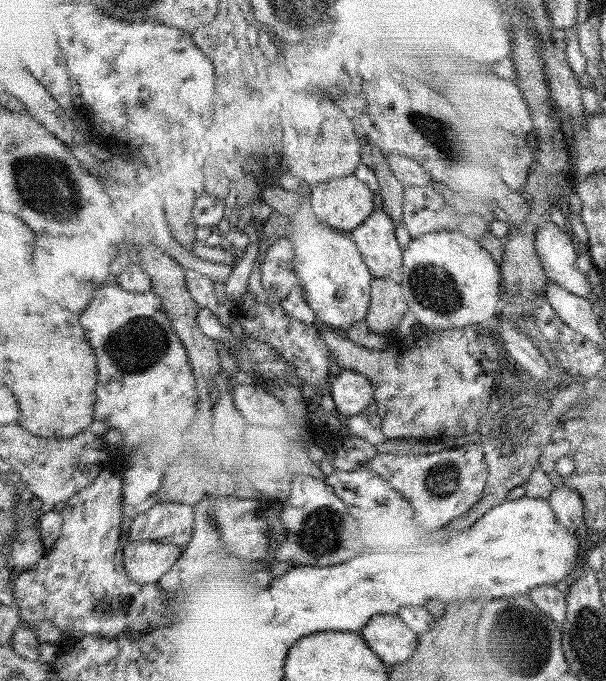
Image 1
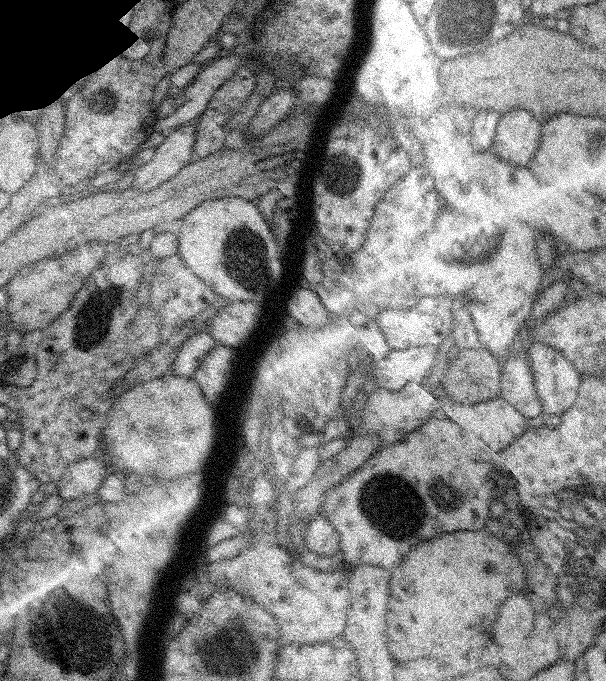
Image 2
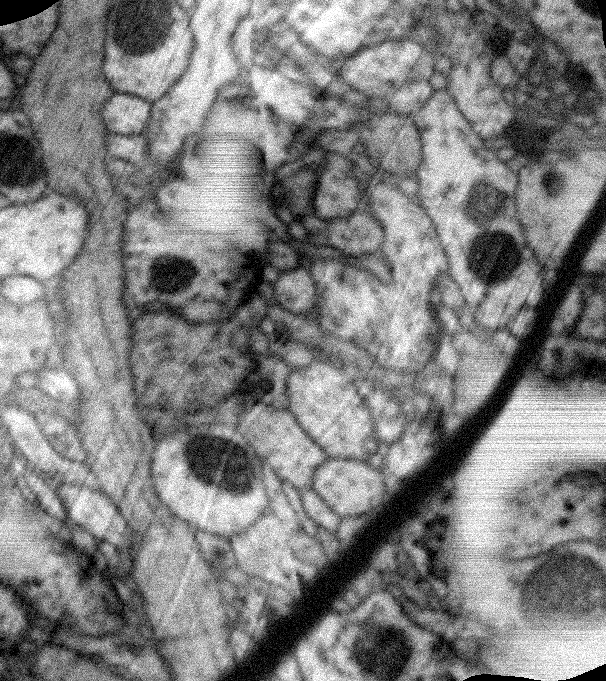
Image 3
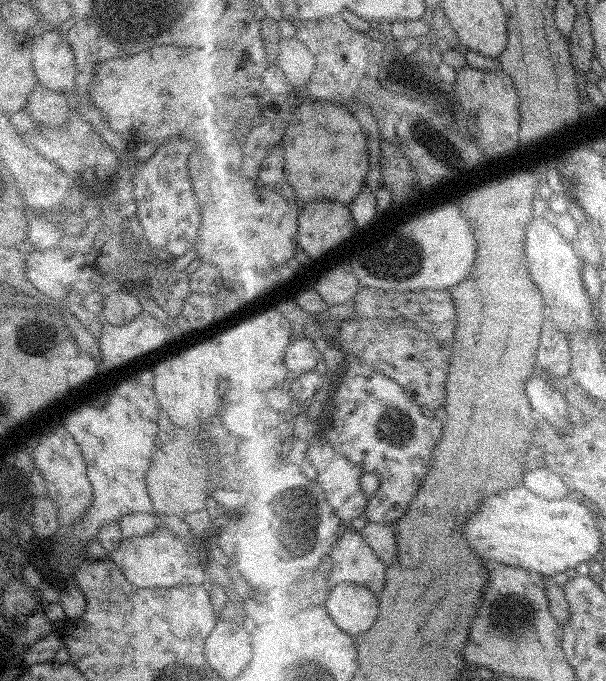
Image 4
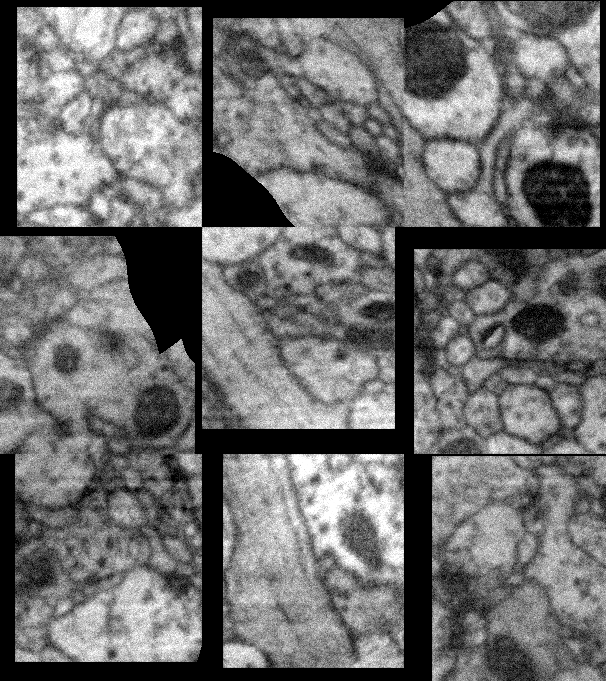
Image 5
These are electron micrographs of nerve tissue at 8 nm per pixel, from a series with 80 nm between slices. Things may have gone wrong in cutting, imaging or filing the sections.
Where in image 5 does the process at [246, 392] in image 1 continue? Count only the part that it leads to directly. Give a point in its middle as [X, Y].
[488, 298]

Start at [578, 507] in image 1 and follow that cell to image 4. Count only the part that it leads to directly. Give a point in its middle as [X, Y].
[545, 482]

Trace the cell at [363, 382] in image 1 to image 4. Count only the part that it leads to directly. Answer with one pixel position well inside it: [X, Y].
[302, 357]

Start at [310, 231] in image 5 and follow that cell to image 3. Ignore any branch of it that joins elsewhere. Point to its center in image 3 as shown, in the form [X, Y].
[271, 554]

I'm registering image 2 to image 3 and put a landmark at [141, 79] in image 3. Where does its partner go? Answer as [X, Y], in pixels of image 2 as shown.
[554, 160]

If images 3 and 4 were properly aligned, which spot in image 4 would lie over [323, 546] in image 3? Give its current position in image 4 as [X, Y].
[381, 181]

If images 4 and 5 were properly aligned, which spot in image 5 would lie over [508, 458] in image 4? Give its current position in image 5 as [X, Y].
[247, 587]

